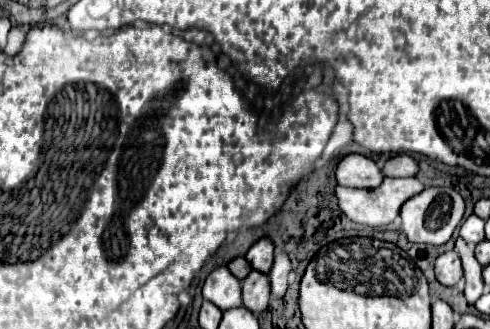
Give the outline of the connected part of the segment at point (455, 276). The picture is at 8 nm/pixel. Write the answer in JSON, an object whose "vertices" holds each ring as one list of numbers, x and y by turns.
{"vertices":[[448,251,436,259,436,279,442,285,452,287,462,279,462,275,462,263,456,251]]}

